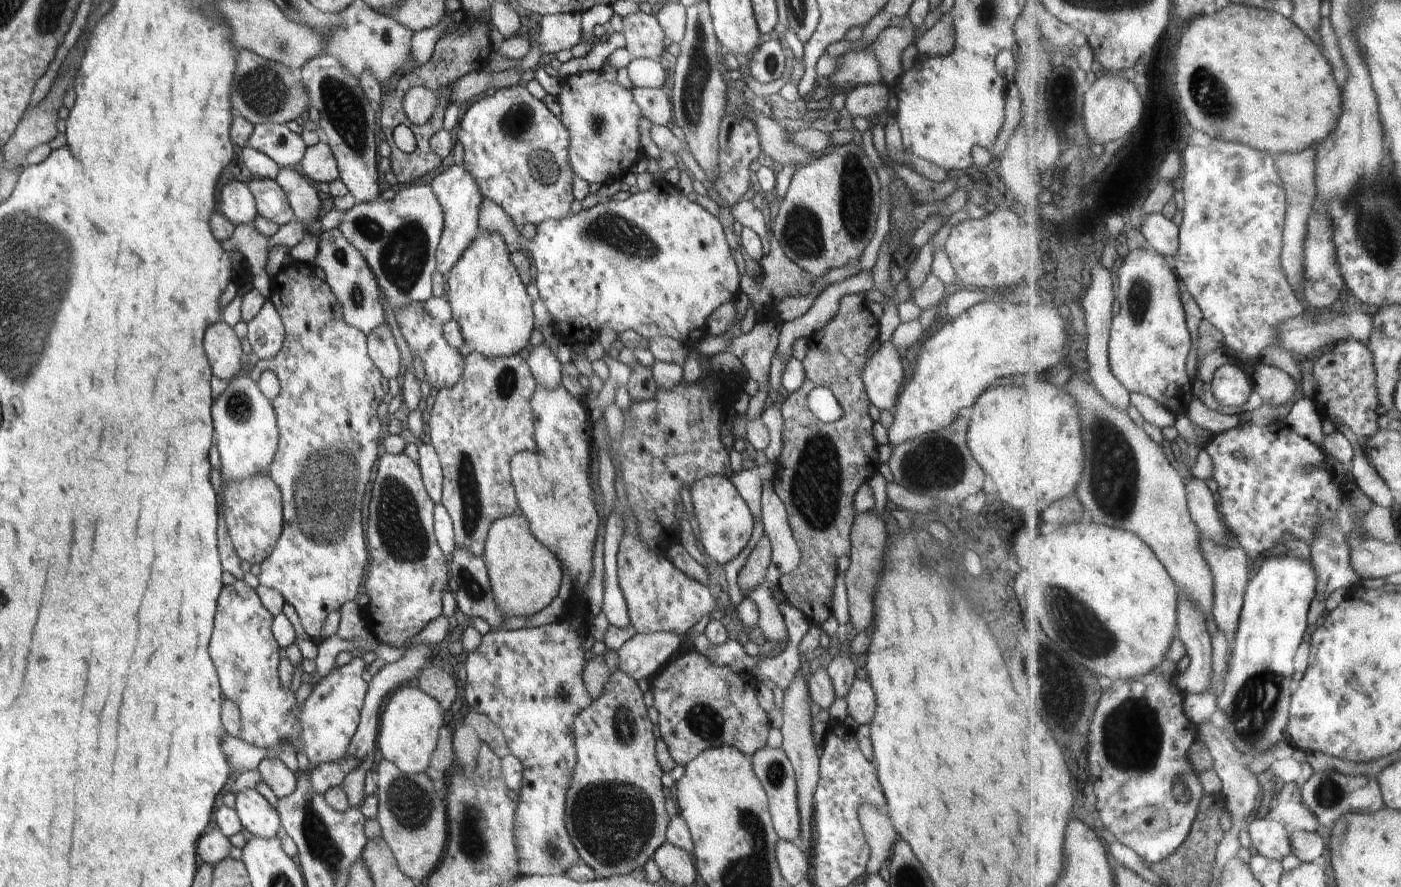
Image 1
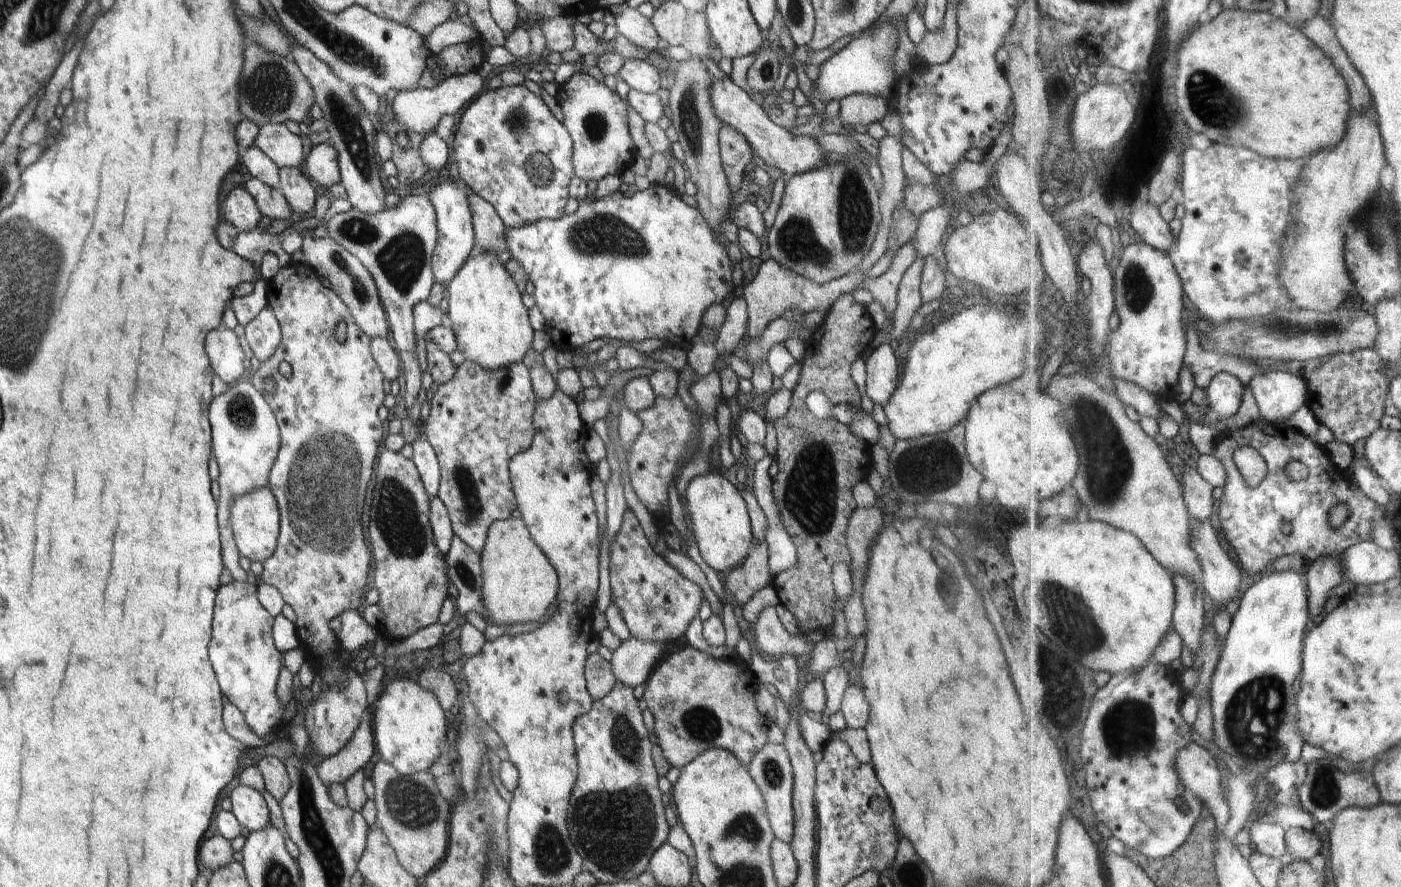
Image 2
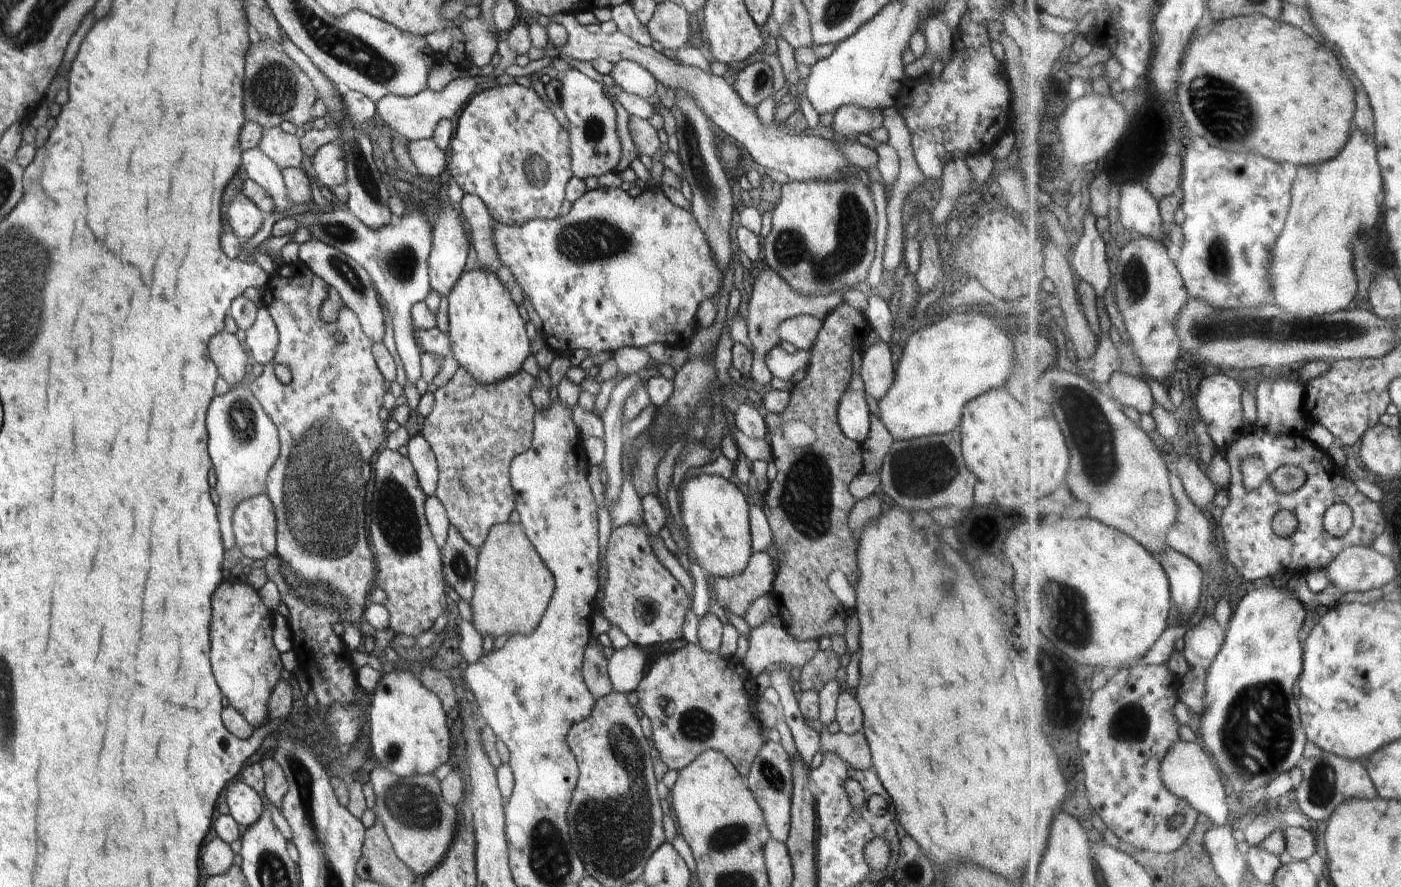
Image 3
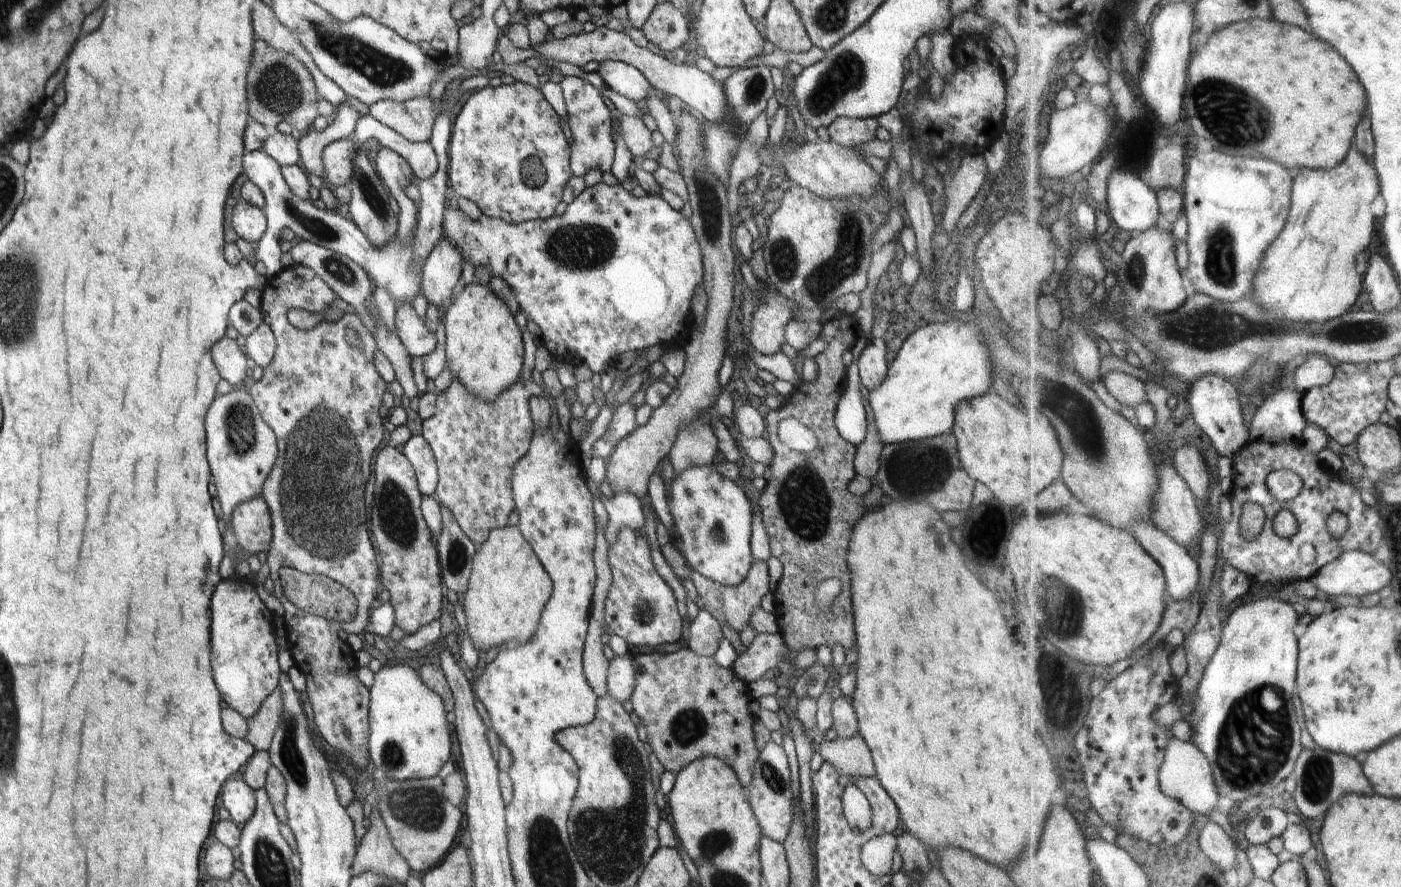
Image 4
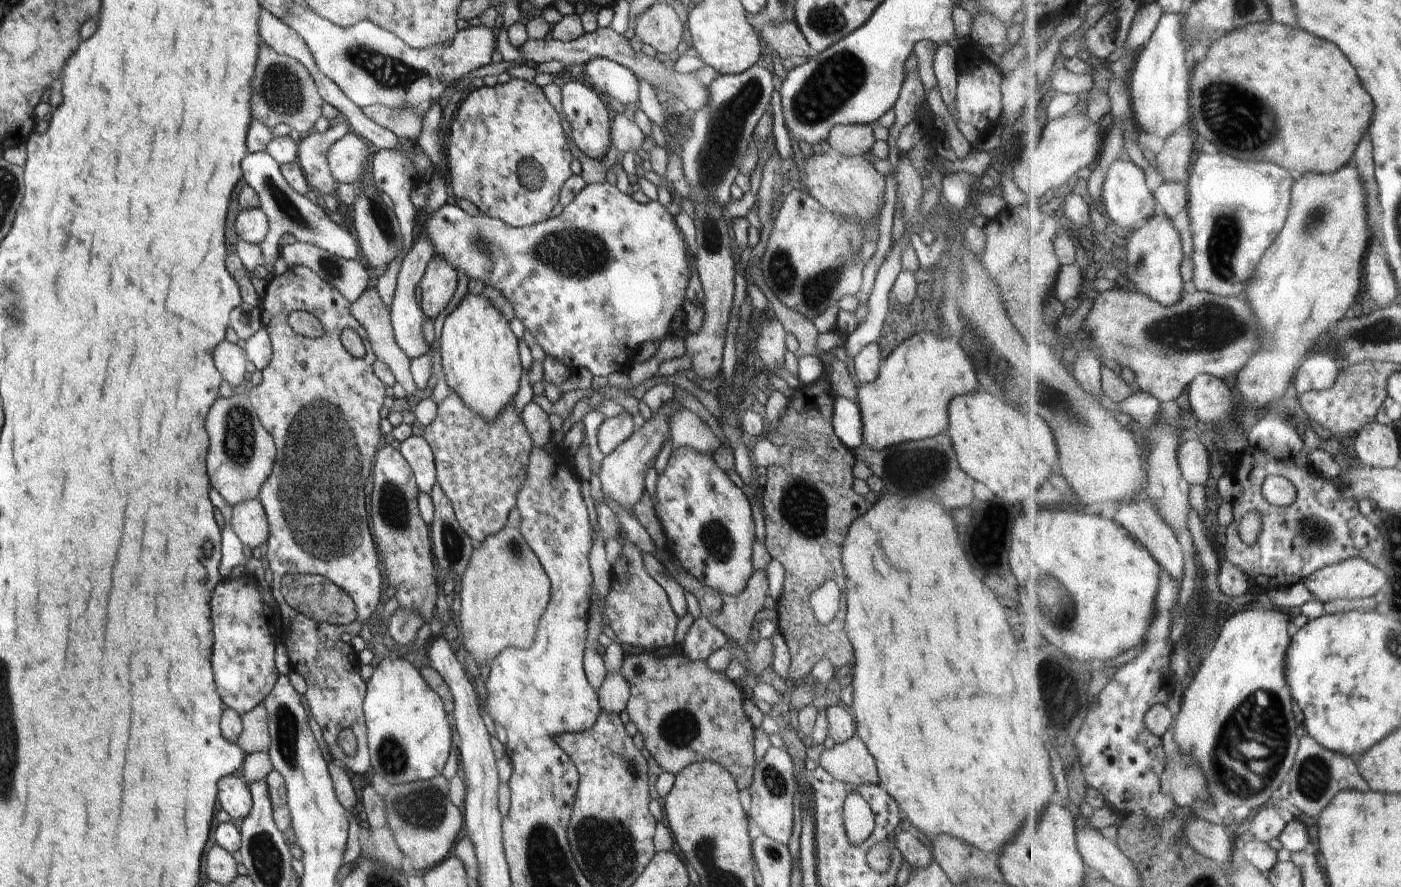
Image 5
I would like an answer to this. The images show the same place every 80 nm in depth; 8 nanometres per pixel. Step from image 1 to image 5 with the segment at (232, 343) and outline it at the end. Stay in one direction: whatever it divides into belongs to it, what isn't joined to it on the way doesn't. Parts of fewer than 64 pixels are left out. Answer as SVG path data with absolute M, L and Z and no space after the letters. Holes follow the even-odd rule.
M222 342L220 346L216 346L216 350L212 352L214 356L214 364L220 370L222 378L236 388L244 382L246 376L247 356L245 350L238 345Z

